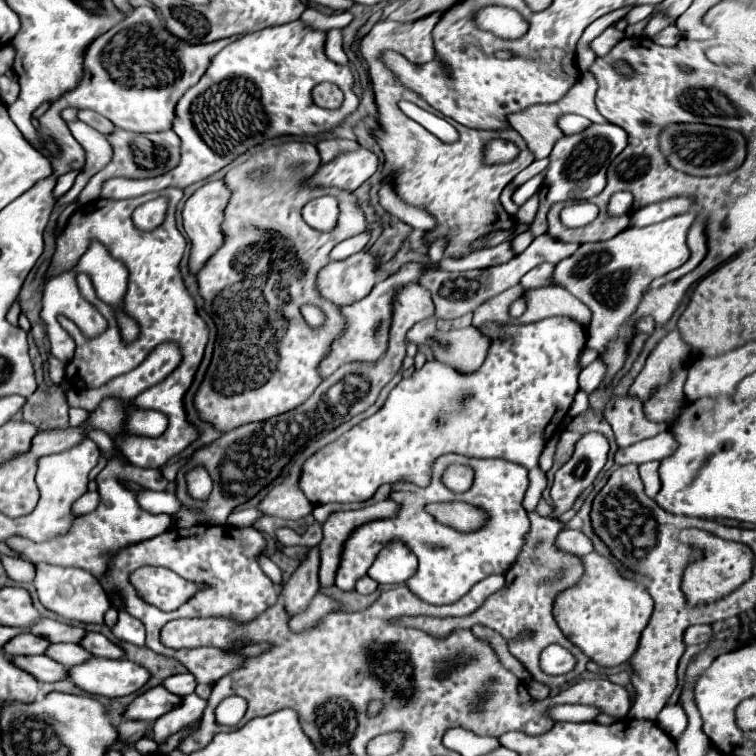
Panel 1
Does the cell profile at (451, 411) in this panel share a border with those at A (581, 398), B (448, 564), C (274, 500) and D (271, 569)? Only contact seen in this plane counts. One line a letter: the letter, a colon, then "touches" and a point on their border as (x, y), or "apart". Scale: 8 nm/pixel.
A: touches (571, 404)
B: touches (476, 458)
C: touches (337, 439)
D: apart

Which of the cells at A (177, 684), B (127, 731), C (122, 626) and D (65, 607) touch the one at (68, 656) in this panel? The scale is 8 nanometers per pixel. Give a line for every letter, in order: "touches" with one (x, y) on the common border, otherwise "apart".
A: apart
B: apart
C: apart
D: apart

